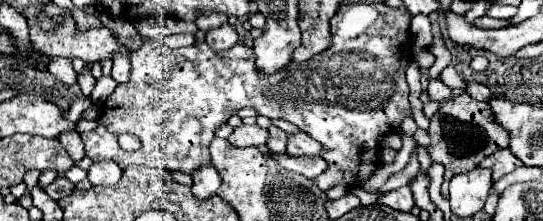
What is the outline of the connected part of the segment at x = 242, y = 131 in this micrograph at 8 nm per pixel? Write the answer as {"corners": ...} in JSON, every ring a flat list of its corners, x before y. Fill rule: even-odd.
{"corners":[[240,125,228,137,228,141,234,147,258,147,266,143,266,139,268,139,268,129,260,129,258,125]]}

